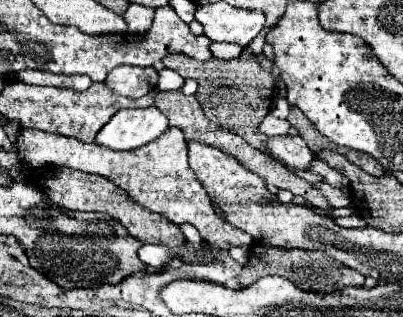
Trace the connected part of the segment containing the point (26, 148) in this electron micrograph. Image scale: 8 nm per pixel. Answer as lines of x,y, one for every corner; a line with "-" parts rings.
168,128
166,134
160,134
154,142
126,152
106,150
104,146
98,146
98,144
82,144
76,138
66,138
60,134
20,130
18,156
21,161
33,167
58,164
80,172
100,174
112,180
116,186
120,186
134,202
140,202
140,206
148,208
150,212
160,212
164,218
168,218
178,226
186,222
192,224
208,246
214,246
220,250
230,246
244,246
244,248
252,246
252,240
246,232
234,228
232,224
228,224
216,214
204,186
198,182
196,174
188,166
186,138
178,128

